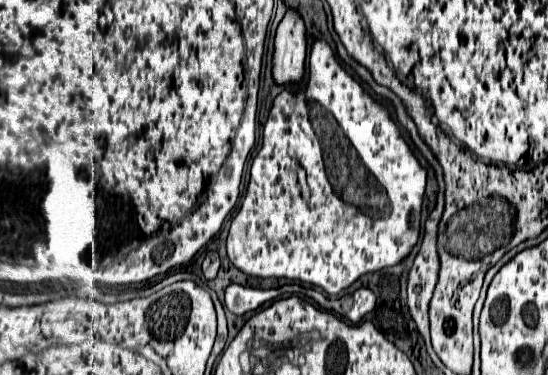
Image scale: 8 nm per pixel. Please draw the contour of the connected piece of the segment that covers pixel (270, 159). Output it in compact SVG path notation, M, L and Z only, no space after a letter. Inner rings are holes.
M316 40L312 44L310 72L304 88L294 92L284 90L276 96L264 126L262 148L252 162L252 176L242 208L230 224L226 250L230 262L248 276L300 280L322 288L330 296L338 296L362 274L394 266L410 254L420 236L420 208L426 190L426 170L418 164L398 126L390 120L388 110L376 104L338 60L324 60L324 54L334 52L326 42ZM312 114L320 118L320 132L322 138L326 138L326 164L322 138L314 130ZM296 162L308 174L308 204L300 194Z

